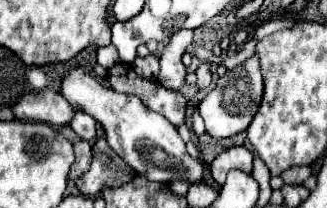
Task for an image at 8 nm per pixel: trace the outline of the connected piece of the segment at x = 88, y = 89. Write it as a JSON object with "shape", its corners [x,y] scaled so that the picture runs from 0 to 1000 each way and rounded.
{"shape":[[[248,322],[199,361],[187,447],[235,534],[272,543],[315,601],[339,716],[364,736],[364,755],[376,755],[425,841],[443,841],[456,870],[480,880],[529,880],[547,861],[596,889],[621,870],[627,803],[615,774],[590,764],[572,736],[541,620],[486,543],[462,543],[419,466],[315,418],[284,361],[260,351]]]}

